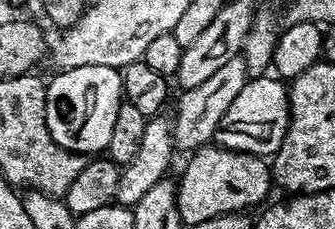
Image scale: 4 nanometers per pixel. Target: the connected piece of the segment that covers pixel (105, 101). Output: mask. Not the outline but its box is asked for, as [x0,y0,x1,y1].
[45,65,123,155]

